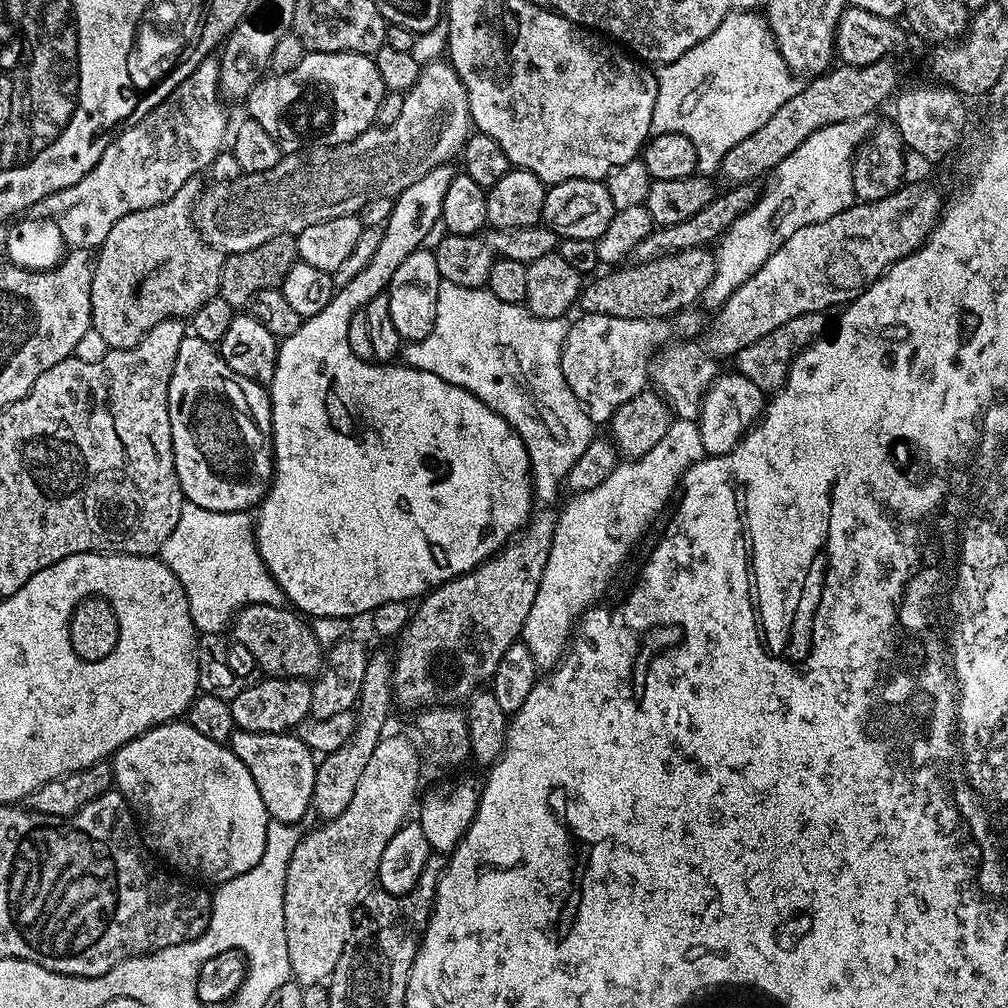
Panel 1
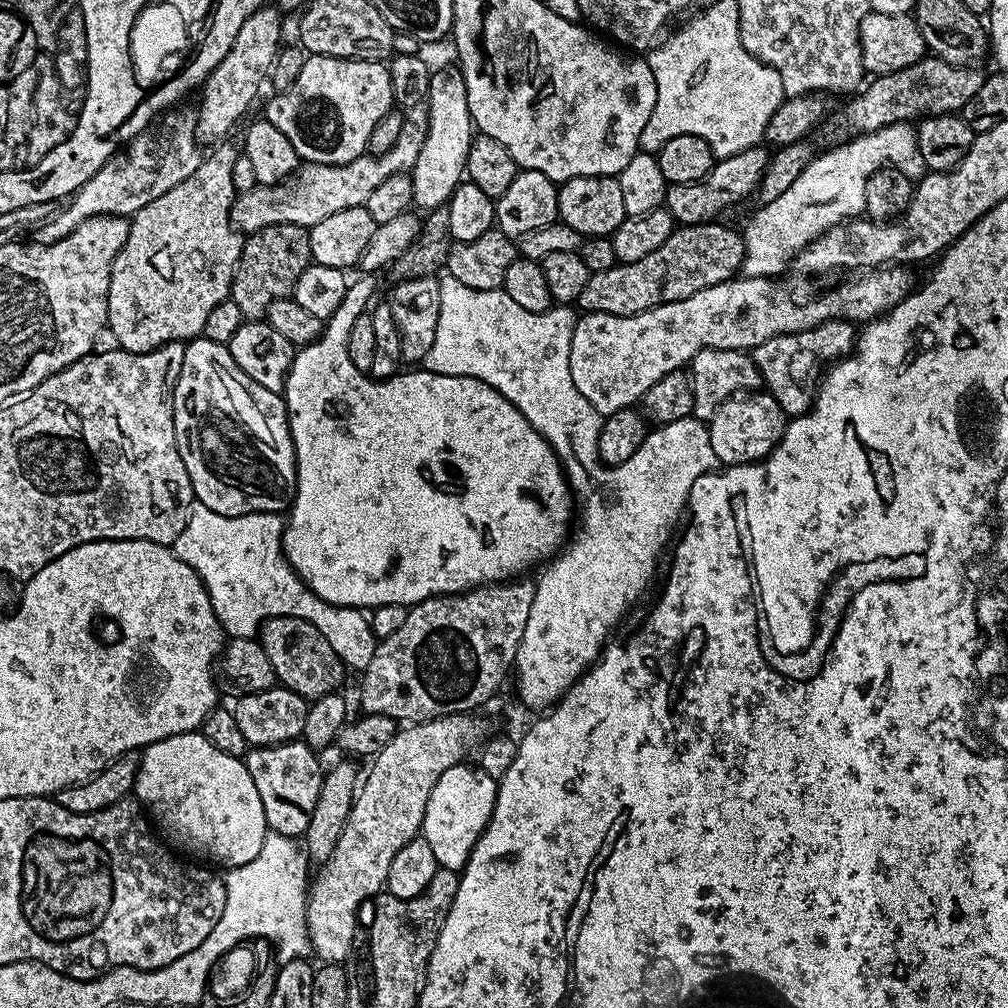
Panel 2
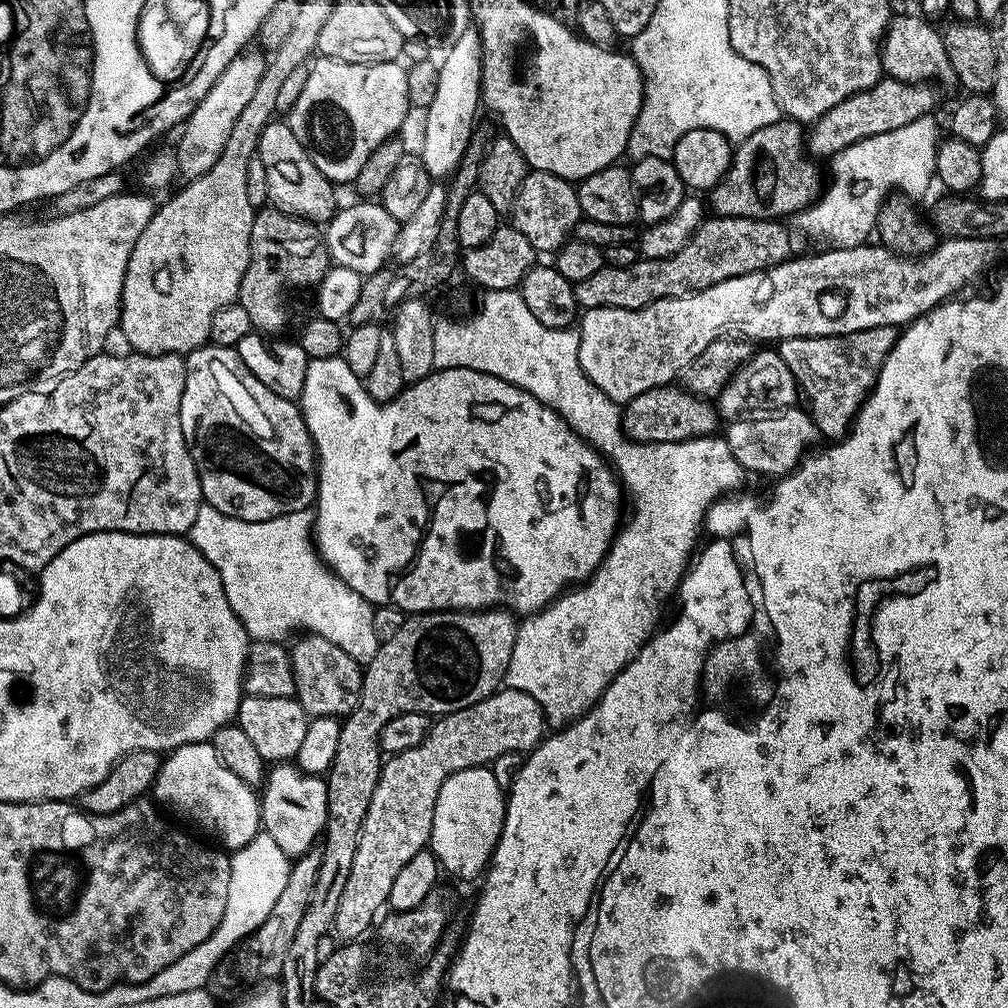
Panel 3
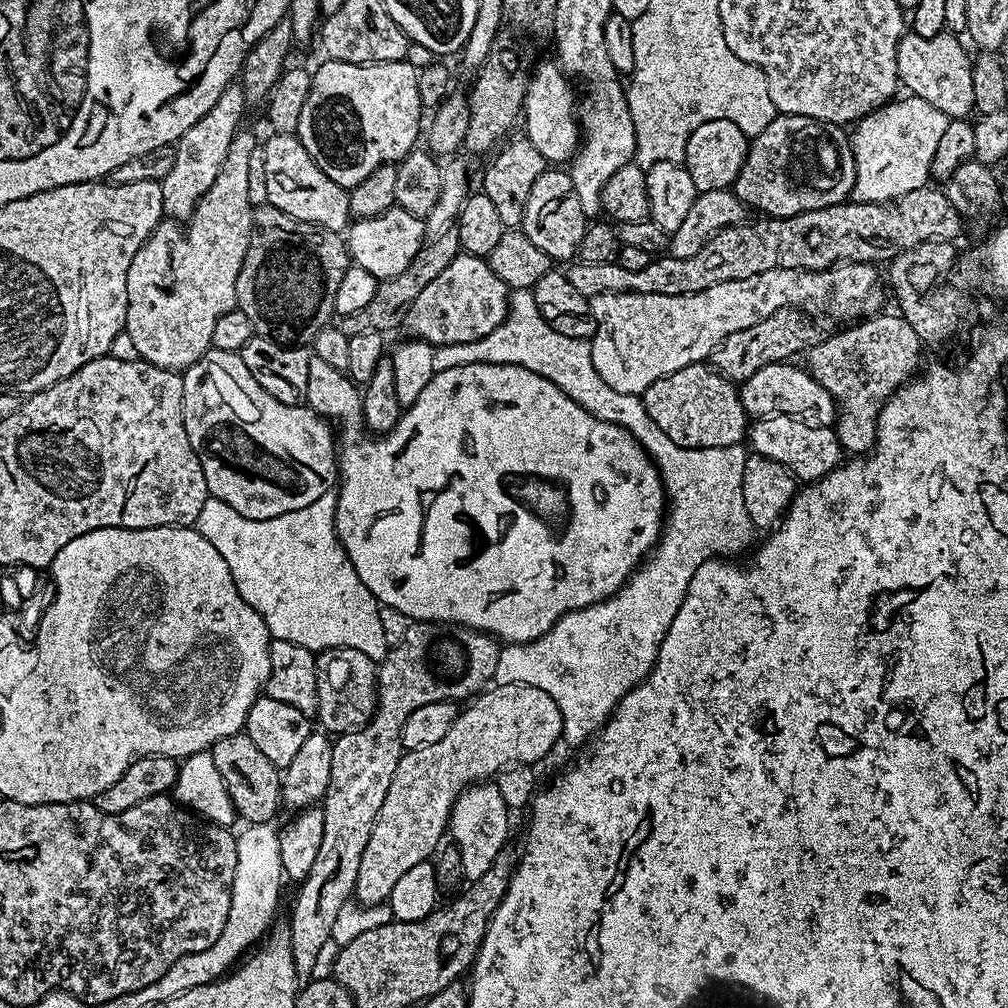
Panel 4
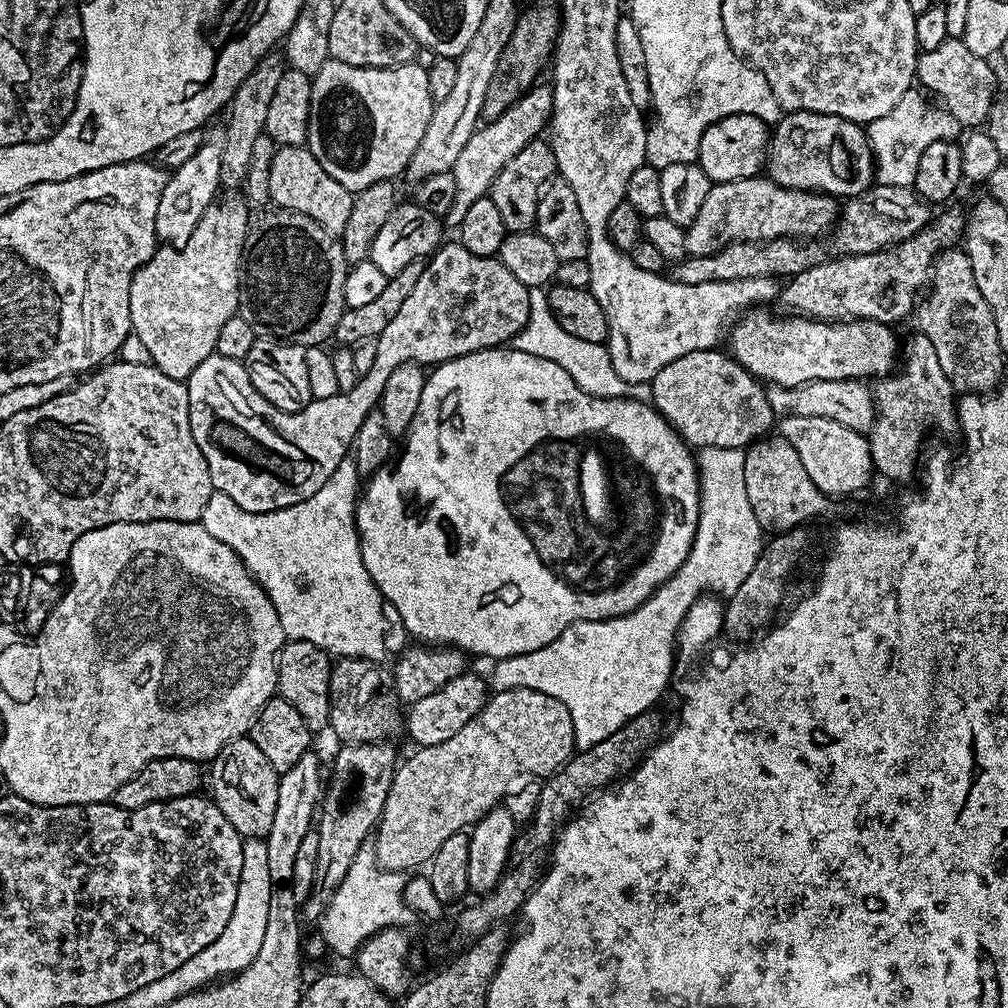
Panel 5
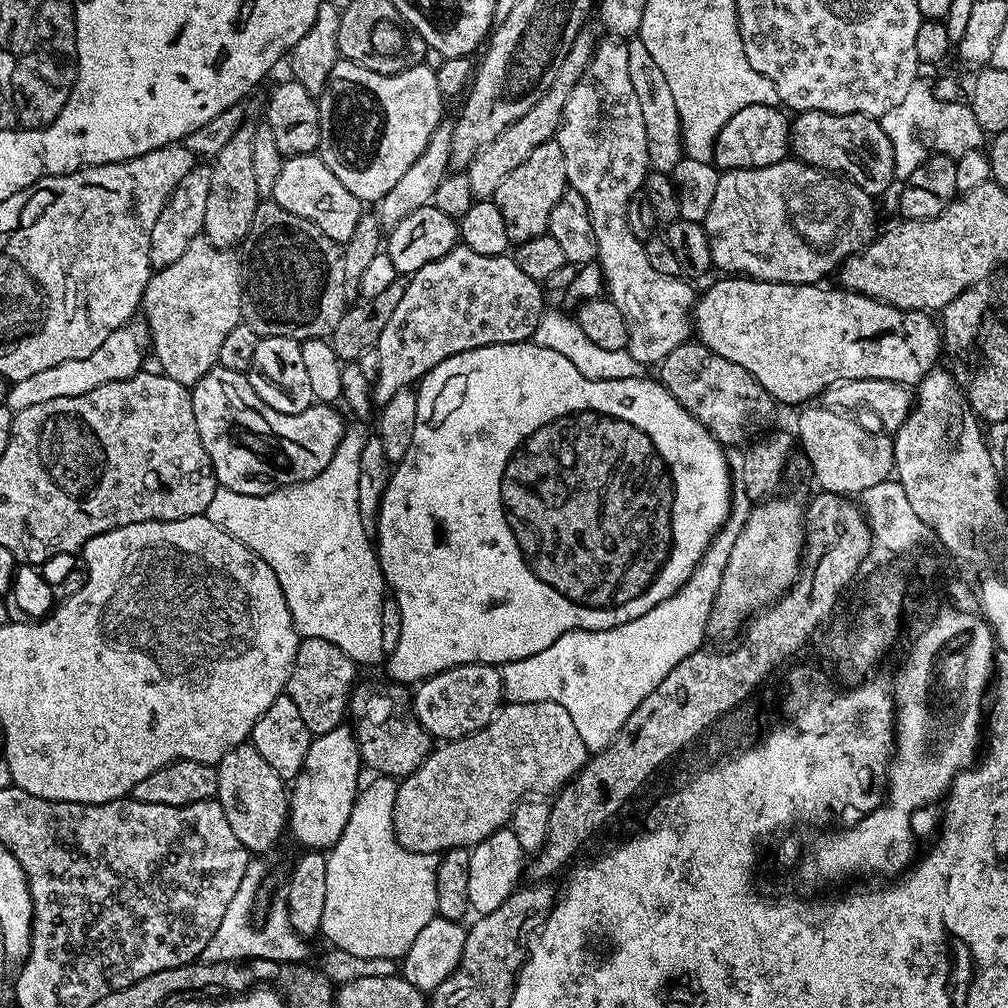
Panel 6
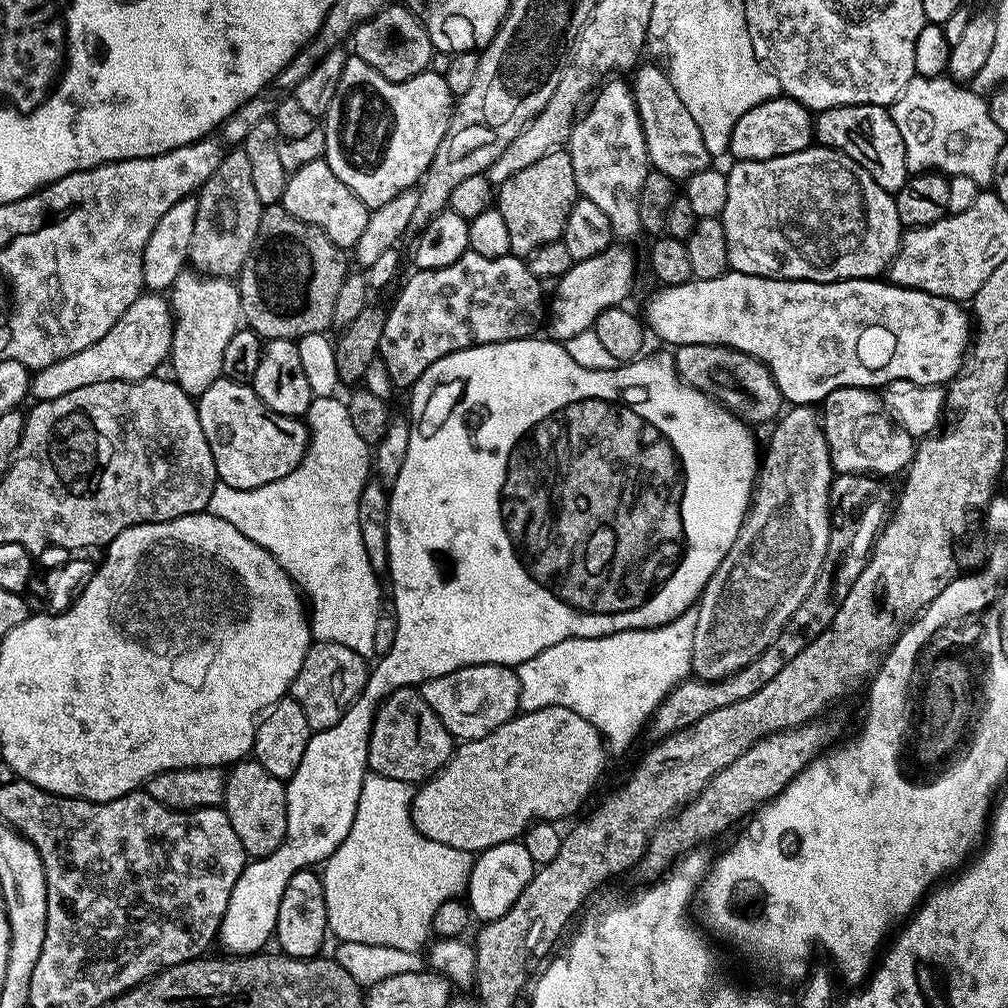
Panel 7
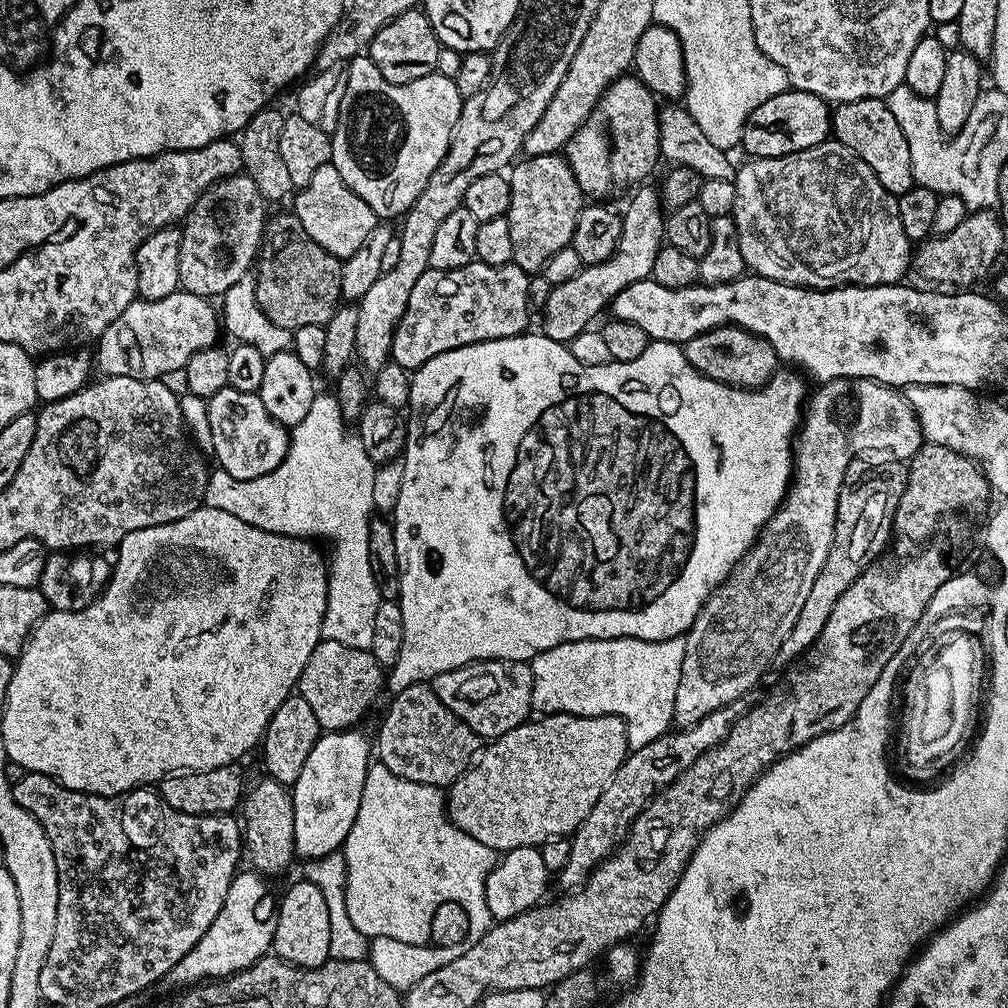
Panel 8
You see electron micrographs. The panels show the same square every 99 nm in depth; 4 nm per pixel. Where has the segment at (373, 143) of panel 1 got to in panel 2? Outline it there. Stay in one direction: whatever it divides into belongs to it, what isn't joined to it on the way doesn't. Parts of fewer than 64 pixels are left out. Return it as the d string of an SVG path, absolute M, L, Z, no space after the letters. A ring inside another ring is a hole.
M417 106L405 115L402 132L386 153L365 154L345 164L304 162L279 184L262 184L239 193L232 203L232 226L241 234L260 232L266 226L275 224L296 224L307 230L322 222L322 218L338 214L338 210L367 205L374 186L386 182L386 178L399 172L411 173L412 167L418 162L418 154L422 154L427 134L428 113L423 107Z

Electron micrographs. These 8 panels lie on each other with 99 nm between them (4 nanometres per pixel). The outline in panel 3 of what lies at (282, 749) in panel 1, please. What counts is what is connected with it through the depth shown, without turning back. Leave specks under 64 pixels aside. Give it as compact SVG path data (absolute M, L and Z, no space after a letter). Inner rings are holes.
M276 762L267 769L262 785L260 823L262 830L290 858L317 847L328 824L328 786L324 776L311 776L292 762Z

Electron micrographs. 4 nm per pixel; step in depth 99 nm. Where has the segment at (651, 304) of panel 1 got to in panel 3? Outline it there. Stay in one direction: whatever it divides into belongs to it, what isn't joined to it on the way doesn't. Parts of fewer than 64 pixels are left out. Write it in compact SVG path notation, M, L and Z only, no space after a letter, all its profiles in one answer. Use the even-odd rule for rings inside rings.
M713 215L706 218L694 230L690 242L678 250L670 258L654 258L645 260L638 258L630 266L618 266L617 268L602 267L574 284L576 290L576 302L581 309L586 308L645 308L659 300L666 298L678 298L689 296L695 292L706 290L718 282L726 282L726 278L734 278L742 274L754 274L764 268L773 268L775 264L783 264L793 255L793 233L783 228L779 219L755 220L754 218L738 218L737 216Z

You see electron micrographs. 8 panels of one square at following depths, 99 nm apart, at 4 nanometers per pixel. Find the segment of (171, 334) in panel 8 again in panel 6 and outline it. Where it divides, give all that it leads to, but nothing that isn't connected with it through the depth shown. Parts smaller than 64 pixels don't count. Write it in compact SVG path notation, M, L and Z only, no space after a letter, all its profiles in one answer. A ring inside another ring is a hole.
M133 318L118 330L114 330L114 334L110 334L110 338L106 338L106 342L102 342L102 346L98 346L98 350L94 350L90 358L74 358L74 362L58 362L58 366L50 366L30 378L15 381L9 387L6 403L13 413L17 413L26 410L26 406L42 406L42 402L51 402L53 398L74 398L78 394L90 394L90 390L106 386L106 382L118 382L136 375L144 367L144 357L149 348L150 335L147 323L143 319Z

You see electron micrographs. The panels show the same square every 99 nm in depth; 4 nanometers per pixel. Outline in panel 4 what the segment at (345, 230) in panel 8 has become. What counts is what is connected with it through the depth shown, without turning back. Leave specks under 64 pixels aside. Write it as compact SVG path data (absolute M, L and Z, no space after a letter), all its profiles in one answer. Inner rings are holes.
M272 134L262 144L266 158L266 194L268 203L278 210L298 218L302 222L329 228L332 232L343 233L350 223L348 212L349 189L338 186L306 154L306 146L294 134Z

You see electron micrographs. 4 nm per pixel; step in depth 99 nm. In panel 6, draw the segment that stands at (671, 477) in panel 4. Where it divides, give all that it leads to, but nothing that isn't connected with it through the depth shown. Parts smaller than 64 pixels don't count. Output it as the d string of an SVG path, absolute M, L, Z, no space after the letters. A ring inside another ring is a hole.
M732 450L727 453L729 469L736 475L732 477L732 507L727 520L721 526L716 537L704 549L704 556L698 562L690 578L666 602L654 606L654 610L646 610L642 618L634 618L622 626L614 626L597 632L567 632L558 638L546 650L538 654L530 654L530 658L511 660L500 668L500 677L504 683L504 700L509 704L522 702L558 702L570 714L582 742L586 742L589 753L595 754L612 744L612 739L622 730L622 722L634 714L634 710L690 654L705 647L708 636L708 619L714 606L714 598L718 594L718 586L722 586L722 574L726 570L726 562L730 562L730 552L734 550L734 542L738 542L738 534L748 521L748 513L754 507L754 501L747 496L743 480L738 475L742 470L743 451Z

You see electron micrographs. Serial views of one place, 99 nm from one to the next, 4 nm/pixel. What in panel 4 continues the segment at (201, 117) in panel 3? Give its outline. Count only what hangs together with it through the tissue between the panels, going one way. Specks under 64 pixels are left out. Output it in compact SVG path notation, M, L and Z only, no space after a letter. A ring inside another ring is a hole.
M230 83L226 90L222 90L218 102L210 106L210 110L206 110L206 114L202 114L202 118L198 118L198 122L194 122L194 126L190 126L190 130L186 130L186 134L182 134L182 138L176 141L174 170L170 170L170 174L166 174L166 178L160 181L165 217L177 222L187 221L198 206L202 194L214 186L214 178L218 178L222 162L226 162L230 142L234 134L241 131L240 119L244 116L244 108L248 107L248 99L239 83Z

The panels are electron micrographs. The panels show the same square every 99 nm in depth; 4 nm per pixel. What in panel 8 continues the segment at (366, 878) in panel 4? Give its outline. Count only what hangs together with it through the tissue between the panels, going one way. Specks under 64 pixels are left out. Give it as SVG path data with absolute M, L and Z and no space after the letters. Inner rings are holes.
M568 712L544 714L539 718L532 718L519 724L514 730L506 730L506 734L485 743L478 753L478 759L447 789L446 811L452 823L457 824L466 835L470 838L478 838L478 842L496 849L500 854L515 848L535 848L545 844L547 840L568 838L575 832L576 827L588 817L590 810L594 810L594 802L598 802L598 798L602 798L602 790L606 790L610 778L614 778L614 774L618 774L618 766L622 766L629 751L626 726L624 719L620 716L571 716Z

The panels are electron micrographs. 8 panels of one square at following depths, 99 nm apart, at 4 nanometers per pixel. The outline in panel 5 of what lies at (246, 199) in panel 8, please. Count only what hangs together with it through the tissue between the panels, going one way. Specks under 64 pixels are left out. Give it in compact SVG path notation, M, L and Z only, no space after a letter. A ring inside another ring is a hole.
M273 50L264 56L250 74L246 74L246 82L238 86L238 90L232 96L232 103L227 105L228 125L222 128L224 133L224 146L222 148L222 174L220 183L225 189L236 190L241 187L250 170L250 154L254 151L256 139L265 135L264 123L266 114L270 111L270 102L274 98L274 89L282 74L286 71L285 61L279 51Z

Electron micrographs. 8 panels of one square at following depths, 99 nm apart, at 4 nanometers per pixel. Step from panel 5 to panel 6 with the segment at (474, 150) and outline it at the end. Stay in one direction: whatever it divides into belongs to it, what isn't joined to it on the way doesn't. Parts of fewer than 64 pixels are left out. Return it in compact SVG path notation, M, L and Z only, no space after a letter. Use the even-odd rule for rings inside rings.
M587 34L577 36L571 50L557 64L556 77L554 82L550 82L550 90L546 90L546 94L542 94L542 98L538 102L534 102L534 106L530 106L530 110L526 110L526 114L522 114L522 118L518 118L518 122L506 126L506 130L502 130L502 134L498 134L498 138L494 138L494 142L490 142L482 148L479 154L469 162L466 171L470 190L476 200L493 199L498 186L502 186L502 178L506 178L506 174L510 174L510 170L518 170L518 166L522 166L522 162L526 162L526 158L530 158L532 151L537 146L542 146L542 142L555 137L562 118L562 110L566 106L566 98L570 98L570 90L574 90L578 78L586 70L593 51L594 40L591 40Z

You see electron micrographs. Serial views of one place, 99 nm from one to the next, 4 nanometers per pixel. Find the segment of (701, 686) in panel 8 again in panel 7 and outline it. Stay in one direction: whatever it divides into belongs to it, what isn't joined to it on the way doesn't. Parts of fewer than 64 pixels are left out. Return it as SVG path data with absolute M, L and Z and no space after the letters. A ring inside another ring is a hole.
M812 406L789 407L775 421L774 427L776 429L772 432L772 441L768 444L768 453L765 451L762 456L758 483L754 489L750 511L744 518L744 525L740 527L740 533L736 541L728 546L726 558L722 558L718 570L714 570L710 582L705 584L704 590L700 593L698 603L694 608L696 617L698 618L698 626L694 626L692 672L697 680L721 680L738 670L742 670L750 662L754 662L758 658L762 654L762 650L766 650L766 646L770 646L774 642L774 638L788 625L790 618L794 614L794 610L798 610L798 606L802 606L802 598L806 598L806 594L810 594L810 586L814 586L814 578L818 578L820 567L824 561L824 555L828 549L828 535L832 529L828 499L830 498L830 490L832 489L834 469L832 459L830 458L830 450L826 446L824 429L821 421L818 419L817 409Z

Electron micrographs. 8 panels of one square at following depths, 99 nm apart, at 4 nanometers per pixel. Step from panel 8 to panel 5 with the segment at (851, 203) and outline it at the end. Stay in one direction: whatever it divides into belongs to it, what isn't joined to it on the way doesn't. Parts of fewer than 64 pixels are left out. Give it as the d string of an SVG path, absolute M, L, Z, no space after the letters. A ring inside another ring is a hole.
M763 175L713 184L710 194L706 194L706 202L702 202L702 210L698 210L698 218L686 229L686 250L689 256L701 256L743 240L820 238L823 232L833 231L841 211L835 196L783 188Z

